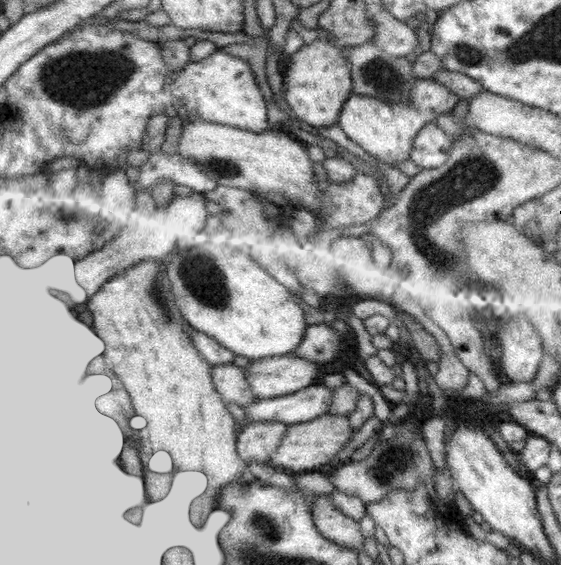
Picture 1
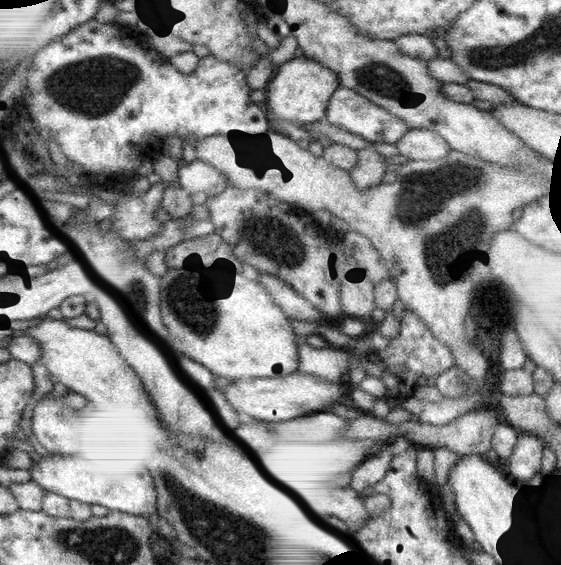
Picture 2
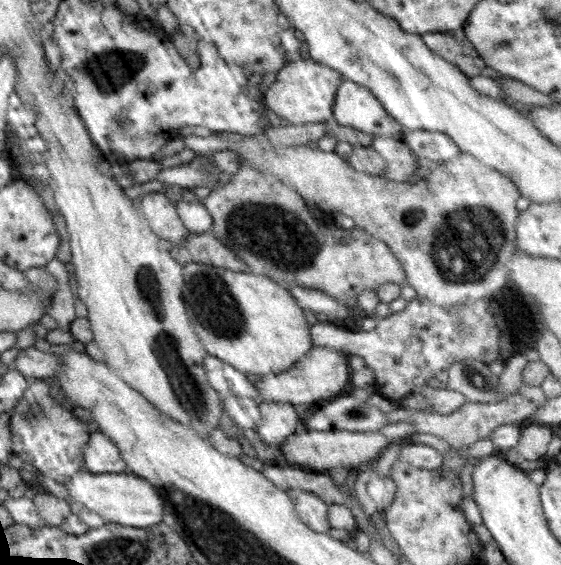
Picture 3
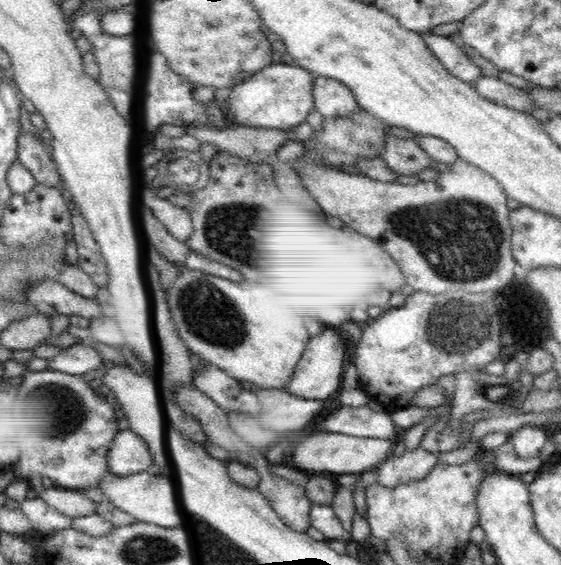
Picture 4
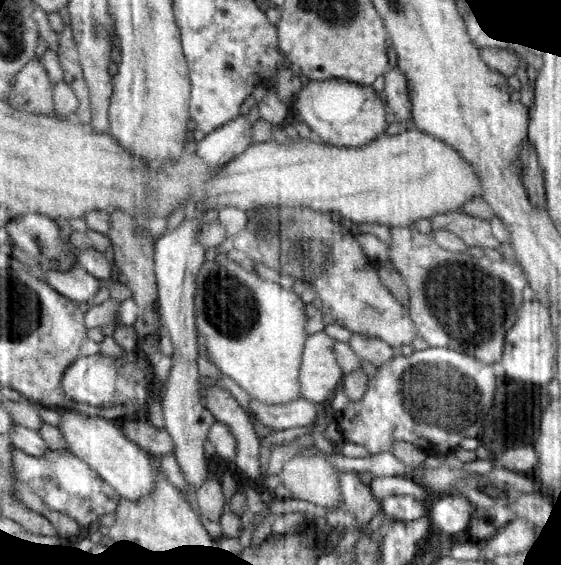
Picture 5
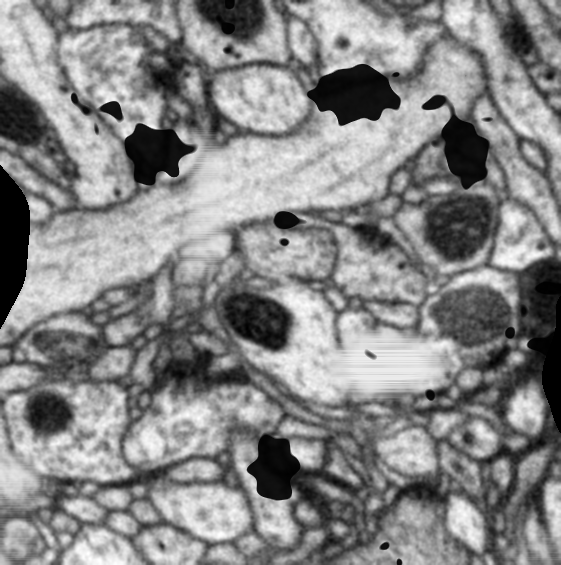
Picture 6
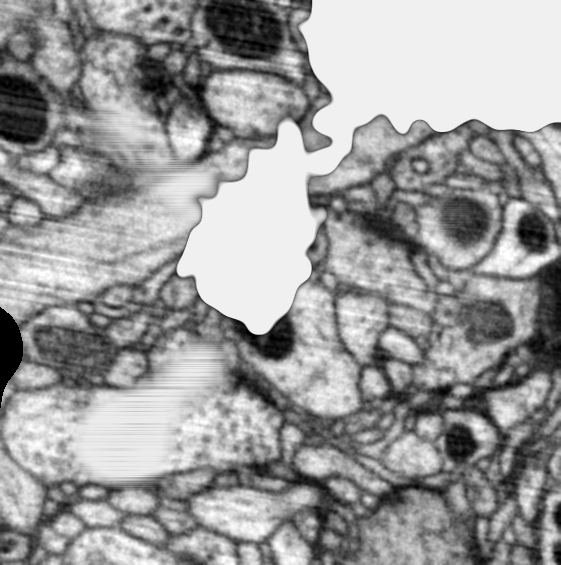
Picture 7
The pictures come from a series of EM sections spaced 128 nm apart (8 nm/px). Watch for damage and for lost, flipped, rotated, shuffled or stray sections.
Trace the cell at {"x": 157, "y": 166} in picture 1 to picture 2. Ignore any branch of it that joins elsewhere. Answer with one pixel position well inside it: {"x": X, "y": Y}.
{"x": 195, "y": 177}

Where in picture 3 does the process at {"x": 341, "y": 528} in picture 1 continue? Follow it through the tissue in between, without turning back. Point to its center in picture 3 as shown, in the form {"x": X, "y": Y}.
{"x": 311, "y": 511}

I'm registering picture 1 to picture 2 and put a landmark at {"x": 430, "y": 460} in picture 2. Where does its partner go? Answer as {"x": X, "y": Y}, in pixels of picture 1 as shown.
{"x": 439, "y": 444}

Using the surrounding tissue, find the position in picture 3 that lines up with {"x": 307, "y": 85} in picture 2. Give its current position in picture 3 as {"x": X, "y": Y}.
{"x": 317, "y": 82}

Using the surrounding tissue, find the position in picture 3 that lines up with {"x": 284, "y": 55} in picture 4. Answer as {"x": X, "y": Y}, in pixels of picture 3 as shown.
{"x": 303, "y": 53}

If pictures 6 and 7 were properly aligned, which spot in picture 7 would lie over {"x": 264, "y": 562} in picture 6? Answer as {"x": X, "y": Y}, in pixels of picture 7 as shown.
{"x": 273, "y": 564}

